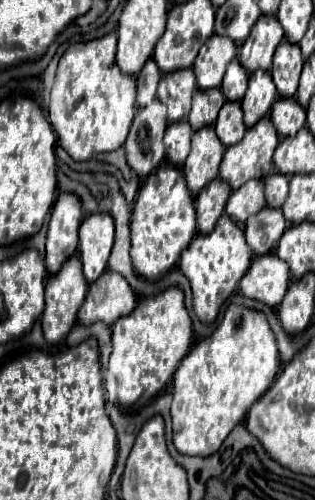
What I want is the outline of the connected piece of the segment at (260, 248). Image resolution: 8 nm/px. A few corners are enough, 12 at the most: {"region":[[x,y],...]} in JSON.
{"region":[[265,205],[245,223],[255,255],[271,253],[285,233],[281,209]]}

